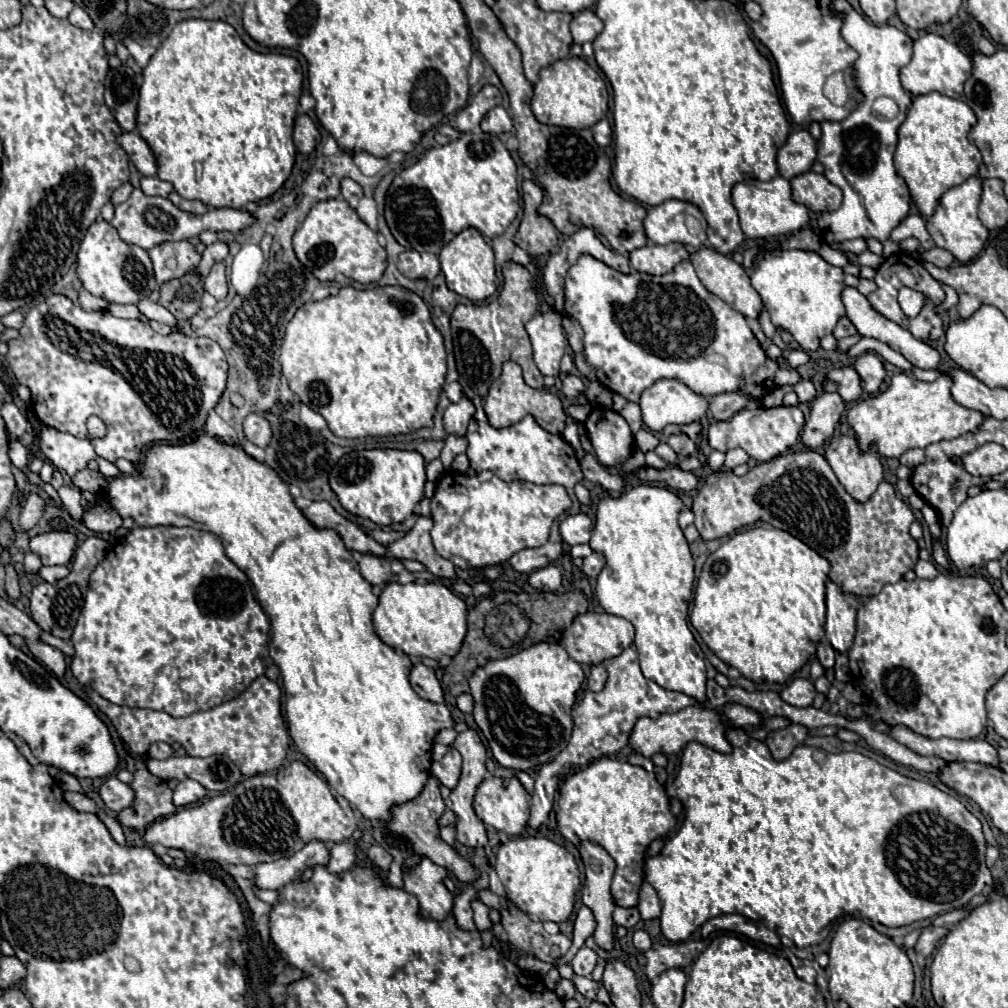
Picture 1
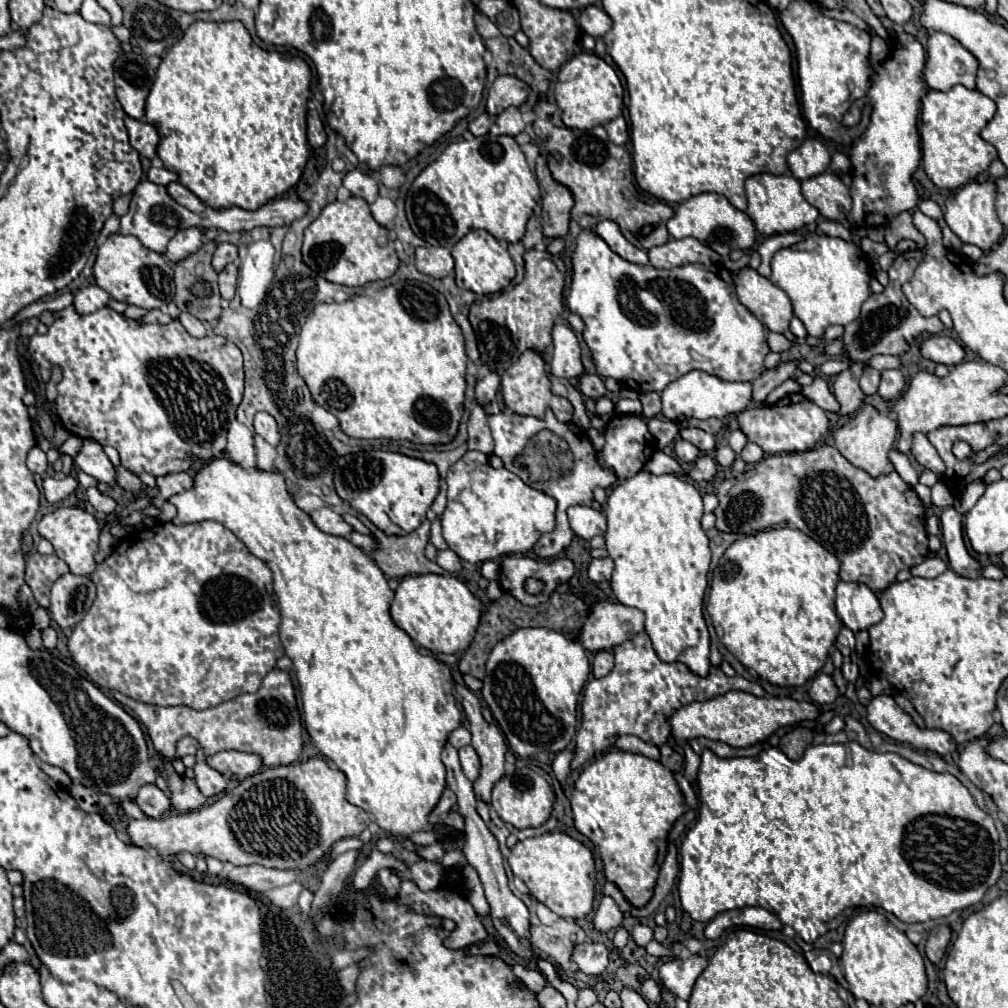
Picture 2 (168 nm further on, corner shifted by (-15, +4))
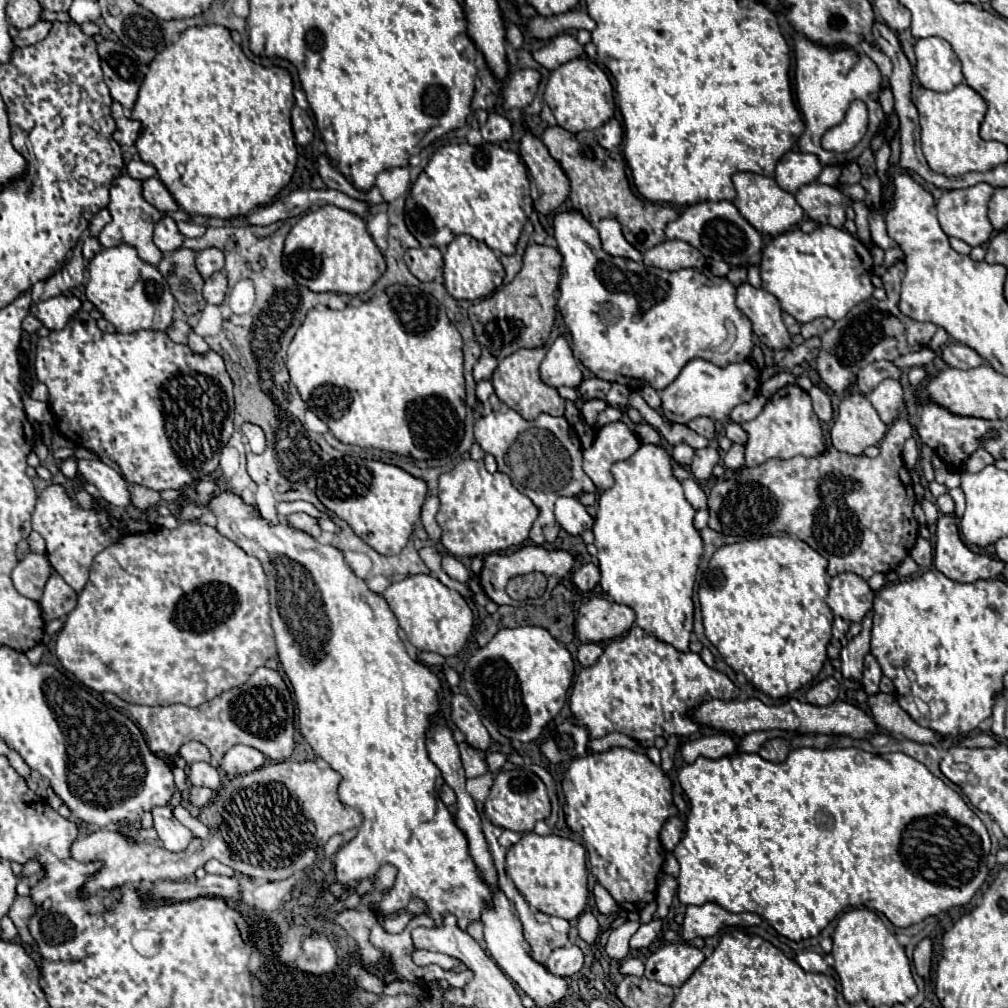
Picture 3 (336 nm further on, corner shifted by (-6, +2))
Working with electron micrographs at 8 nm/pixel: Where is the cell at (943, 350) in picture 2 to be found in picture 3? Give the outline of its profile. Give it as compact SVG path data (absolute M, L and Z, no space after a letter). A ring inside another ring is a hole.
M948 344L942 348L942 358L948 366L954 368L974 368L986 364L986 360L966 344Z

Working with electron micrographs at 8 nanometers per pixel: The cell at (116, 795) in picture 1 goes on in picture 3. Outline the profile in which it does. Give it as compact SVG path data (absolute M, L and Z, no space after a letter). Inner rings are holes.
M168 806L154 808L152 816L154 816L154 828L156 828L156 832L158 832L166 850L182 852L186 848L186 844L190 844L196 838L186 826L182 826L174 818L174 814Z

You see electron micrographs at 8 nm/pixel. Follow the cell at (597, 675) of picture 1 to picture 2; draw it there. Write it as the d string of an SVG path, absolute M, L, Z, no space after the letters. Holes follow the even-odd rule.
M597 652L593 658L593 676L603 678L607 676L607 672L611 672L613 666L615 666L615 660L611 652Z

